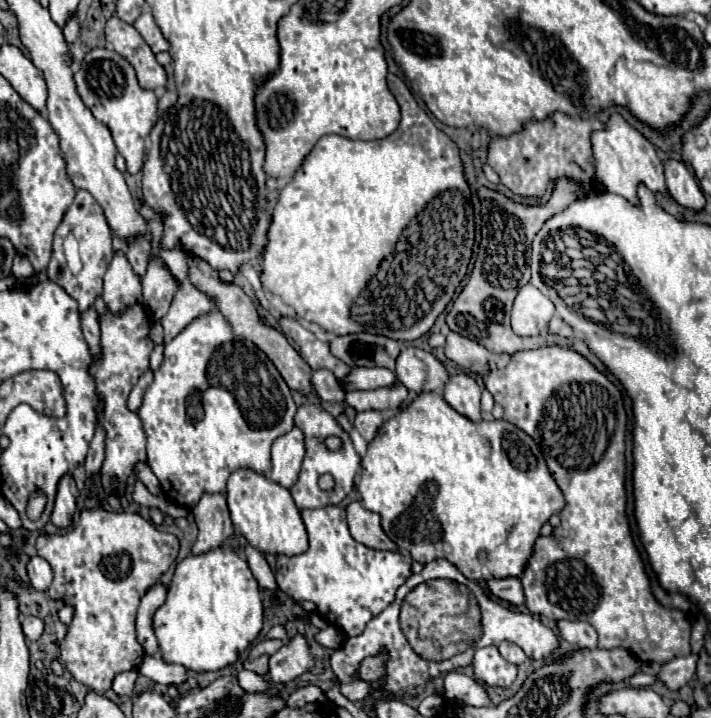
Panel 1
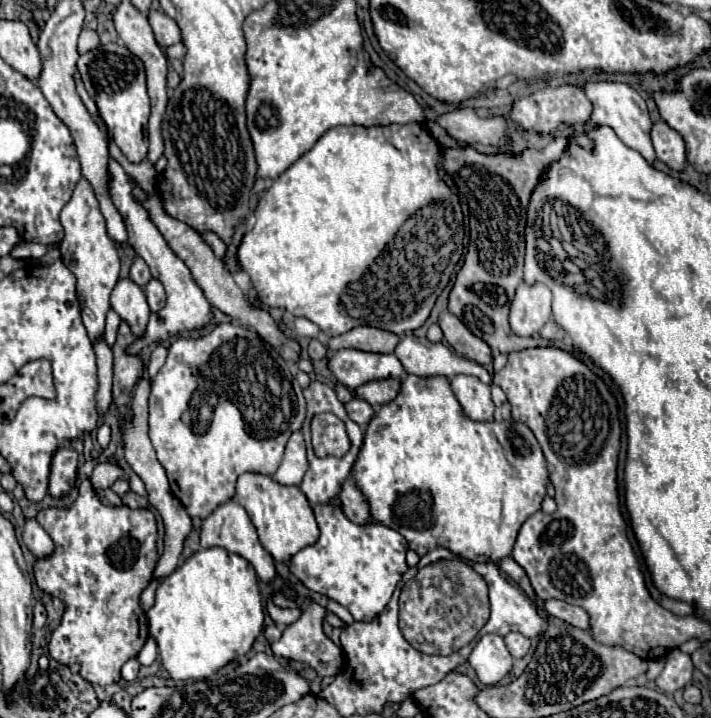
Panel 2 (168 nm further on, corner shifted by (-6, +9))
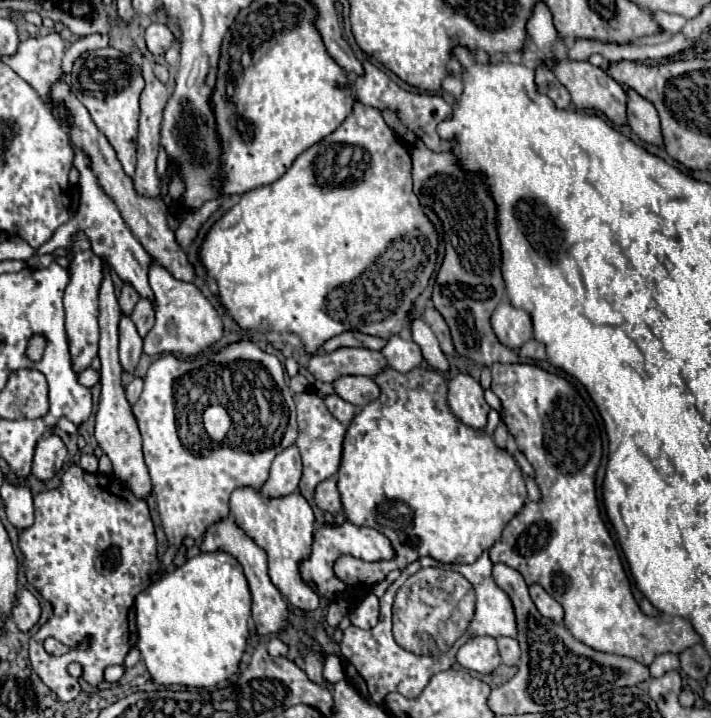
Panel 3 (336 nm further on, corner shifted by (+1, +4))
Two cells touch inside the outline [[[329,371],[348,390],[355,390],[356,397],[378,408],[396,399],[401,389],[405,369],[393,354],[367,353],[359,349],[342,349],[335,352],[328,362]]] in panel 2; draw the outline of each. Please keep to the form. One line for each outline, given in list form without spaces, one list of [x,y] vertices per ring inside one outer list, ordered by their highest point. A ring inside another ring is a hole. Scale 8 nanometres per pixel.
[[[342,349],[328,362],[329,371],[348,390],[380,379],[403,378],[405,369],[393,354],[367,353],[359,349]]]
[[[401,378],[380,379],[370,381],[356,388],[355,394],[359,399],[363,399],[378,408],[396,399],[401,389]]]

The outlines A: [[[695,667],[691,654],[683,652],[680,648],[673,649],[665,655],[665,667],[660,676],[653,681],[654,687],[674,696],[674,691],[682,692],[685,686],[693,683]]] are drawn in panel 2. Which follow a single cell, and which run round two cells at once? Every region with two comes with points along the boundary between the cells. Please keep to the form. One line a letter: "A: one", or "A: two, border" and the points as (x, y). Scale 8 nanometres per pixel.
A: one

